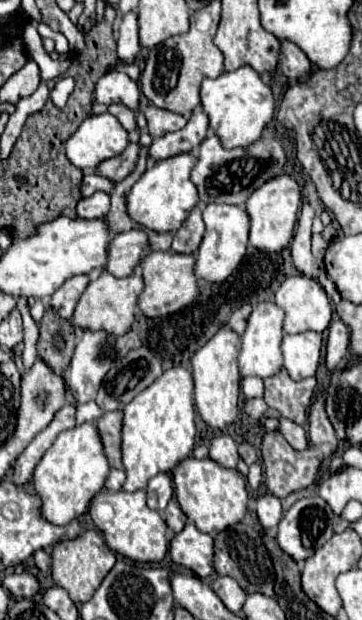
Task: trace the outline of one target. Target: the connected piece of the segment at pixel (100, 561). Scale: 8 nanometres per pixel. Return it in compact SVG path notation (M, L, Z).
M96 529L84 531L76 539L64 539L60 543L56 543L52 549L51 557L53 560L51 573L54 575L52 579L56 585L64 587L70 593L74 603L86 603L94 595L98 585L102 583L106 573L116 563L114 553L106 547L104 537Z

